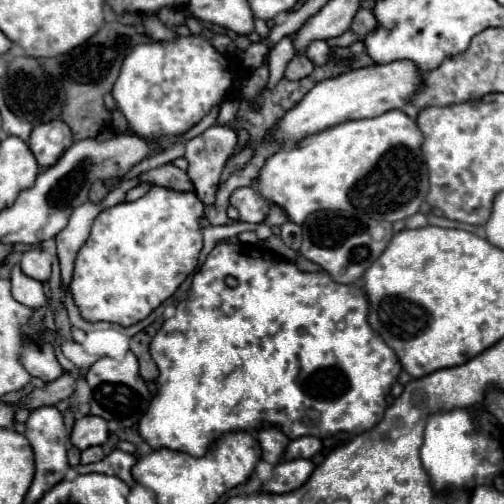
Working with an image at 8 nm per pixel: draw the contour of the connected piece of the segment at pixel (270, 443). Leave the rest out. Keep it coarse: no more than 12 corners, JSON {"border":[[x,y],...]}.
{"border":[[262,428],[262,458],[278,464],[290,438],[278,428]]}

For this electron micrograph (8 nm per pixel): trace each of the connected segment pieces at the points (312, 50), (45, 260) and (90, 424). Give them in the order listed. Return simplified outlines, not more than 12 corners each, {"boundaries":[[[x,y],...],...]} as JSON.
{"boundaries":[[[314,40],[306,48],[316,66],[328,60],[330,48],[324,40]],[[42,248],[22,254],[22,272],[34,280],[48,280],[52,256]],[[100,416],[74,422],[70,444],[78,450],[104,444],[108,424]]]}

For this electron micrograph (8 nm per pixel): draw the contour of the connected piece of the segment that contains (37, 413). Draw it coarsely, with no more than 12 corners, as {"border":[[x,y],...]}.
{"border":[[56,406],[26,420],[36,474],[26,494],[38,502],[68,470],[68,432]]}

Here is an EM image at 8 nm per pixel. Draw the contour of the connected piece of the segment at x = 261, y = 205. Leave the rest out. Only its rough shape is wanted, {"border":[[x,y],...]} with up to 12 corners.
{"border":[[236,188],[230,204],[242,222],[260,224],[268,202],[254,188]]}

